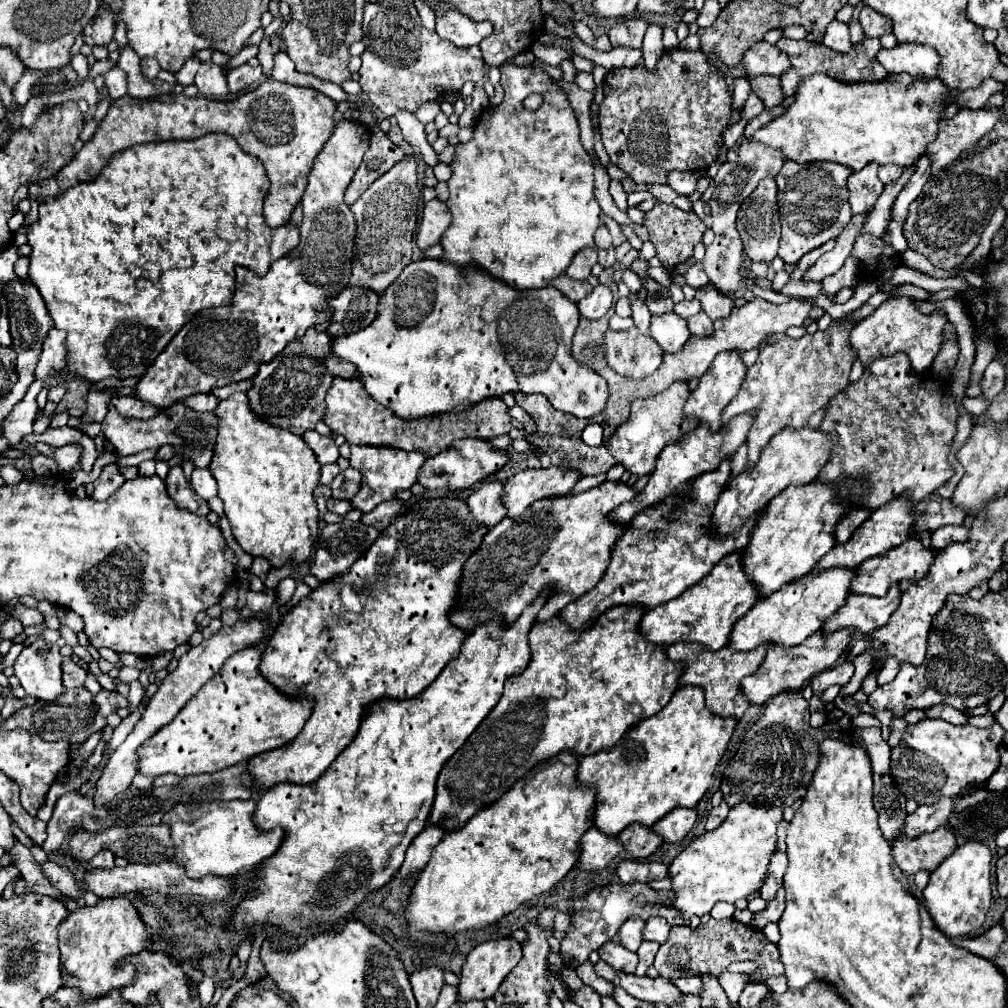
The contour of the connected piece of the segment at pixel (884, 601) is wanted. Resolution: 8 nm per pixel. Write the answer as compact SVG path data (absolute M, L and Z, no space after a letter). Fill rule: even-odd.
M894 585L886 597L870 597L870 595L850 595L846 605L842 605L836 615L832 615L824 627L822 635L830 635L836 629L852 629L858 633L872 633L876 627L884 627L888 623L892 611L898 607L900 587Z

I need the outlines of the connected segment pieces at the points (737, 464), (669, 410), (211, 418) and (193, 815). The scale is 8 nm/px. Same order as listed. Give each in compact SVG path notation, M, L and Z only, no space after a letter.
M742 445L736 453L734 453L734 457L732 457L732 473L730 473L730 479L728 479L728 483L726 483L726 487L732 483L732 479L736 479L734 475L740 475L744 469L746 469L746 445Z
M676 381L664 393L658 393L658 395L646 397L646 399L636 399L632 403L630 419L626 423L622 423L616 429L616 433L612 433L608 439L604 439L604 447L618 461L618 465L622 465L632 477L640 479L640 477L652 473L654 461L660 455L660 451L668 443L676 443L680 439L684 439L684 435L688 435L690 431L694 431L698 427L696 419L688 419L682 415L682 407L684 407L688 395L690 395L688 385L684 381Z
M174 403L172 407L160 411L152 419L126 419L114 407L108 407L108 415L102 421L104 437L116 447L120 455L140 453L144 449L158 449L162 445L172 445L174 453L182 461L190 461L194 467L210 467L212 447L216 447L216 413L200 413L184 403Z
M240 799L238 801L208 801L208 803L178 803L162 819L162 823L170 827L170 835L174 841L174 857L170 861L180 863L186 869L186 875L190 879L202 879L206 875L230 877L242 871L252 871L260 861L276 853L284 837L282 829L274 829L268 833L256 829L256 825L252 823L254 809L256 809L254 801L240 801Z

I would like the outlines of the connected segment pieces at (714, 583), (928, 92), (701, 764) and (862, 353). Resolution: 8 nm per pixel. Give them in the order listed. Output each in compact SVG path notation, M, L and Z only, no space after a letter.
M732 553L720 559L720 563L716 563L712 571L704 579L700 579L700 583L688 587L676 599L644 611L640 621L640 633L646 641L662 647L684 641L700 643L710 651L718 651L728 643L734 623L756 603L756 599L756 589L742 571L740 553Z
M810 75L796 91L794 103L772 123L764 125L752 135L752 141L776 147L784 159L796 163L812 161L834 161L854 171L866 163L876 161L878 165L894 163L908 167L920 153L926 151L928 143L936 139L940 113L944 109L944 97L948 87L940 79L912 79L910 75L890 75L886 83L842 83L826 75Z
M680 687L672 695L670 703L656 715L642 719L616 743L612 749L600 751L596 755L588 755L580 761L578 783L590 785L596 789L596 811L594 825L608 837L616 837L624 827L632 823L640 823L644 827L652 827L664 815L668 815L674 807L694 809L706 789L710 787L716 765L720 763L726 745L736 727L736 719L722 719L712 715L704 705L704 691L700 687Z
M890 297L886 299L872 315L858 321L850 331L850 345L858 359L864 363L864 367L870 367L876 359L888 357L894 353L906 353L910 357L912 369L916 373L924 373L936 353L942 345L942 329L948 323L946 315L942 311L936 311L932 315L922 315L914 309L912 301L908 297Z

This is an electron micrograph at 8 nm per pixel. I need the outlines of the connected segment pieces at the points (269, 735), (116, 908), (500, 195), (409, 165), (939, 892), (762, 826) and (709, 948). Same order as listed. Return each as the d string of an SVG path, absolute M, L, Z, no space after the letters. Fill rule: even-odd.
M244 649L232 655L228 663L220 669L220 673L204 685L200 695L192 697L188 705L172 719L172 723L164 725L154 737L150 737L138 751L138 773L148 777L160 777L166 773L174 775L198 775L198 773L216 773L224 767L236 765L240 761L250 759L262 751L276 749L292 741L304 727L310 717L312 703L308 701L292 701L290 697L278 693L270 687L270 683L258 671L260 651L258 649Z
M124 895L100 899L100 903L92 907L84 905L78 911L70 911L58 931L64 985L78 987L86 999L102 997L110 989L130 985L134 979L134 967L130 963L122 963L122 957L142 951L148 937L150 933L134 903Z
M504 63L500 73L500 83L506 91L504 101L480 115L474 139L458 143L456 161L450 163L450 199L446 205L452 213L452 223L440 239L444 249L442 259L458 265L460 269L478 267L514 289L542 289L550 285L556 275L562 275L568 269L572 257L582 247L596 247L594 231L600 221L606 223L608 215L600 209L592 193L594 167L580 143L578 121L564 91L560 91L542 69L532 65L518 67ZM530 93L544 95L544 103L536 111L522 105Z
M404 157L388 173L378 177L362 197L350 207L356 217L356 241L354 241L354 259L350 287L368 287L376 293L382 293L406 265L412 261L412 235L418 225L418 175L416 159Z
M970 841L960 845L950 857L946 857L932 873L930 883L924 889L926 909L930 911L936 927L950 939L962 939L976 935L986 919L992 903L990 893L990 867L992 853L986 845Z
M738 803L730 809L724 823L710 833L696 837L670 865L672 891L676 899L672 905L680 909L686 919L706 915L718 901L736 903L742 897L758 891L768 877L770 857L776 853L776 831L784 821L782 807L758 807Z
M714 917L702 919L698 929L690 929L688 925L672 927L668 941L660 945L656 953L654 967L664 979L692 977L692 975L720 977L720 973L724 973L730 967L730 963L738 963L738 961L752 961L758 965L756 971L748 973L752 977L750 983L760 983L774 975L784 973L778 947L770 943L762 931L756 931L756 927L750 927L750 925L742 925L736 919L714 919Z

